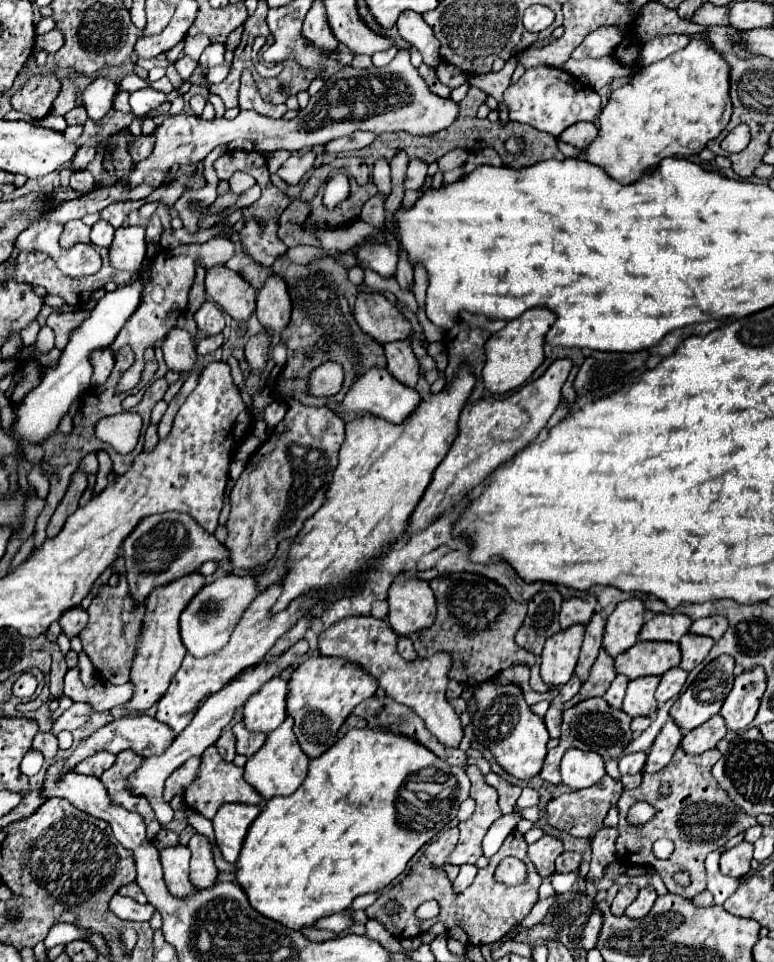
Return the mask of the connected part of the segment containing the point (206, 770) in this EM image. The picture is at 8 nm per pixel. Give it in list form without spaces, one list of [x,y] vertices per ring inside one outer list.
[[[210,746],[204,752],[204,756],[200,758],[200,770],[198,770],[196,780],[184,792],[184,804],[190,810],[194,810],[194,812],[202,814],[204,818],[212,820],[214,814],[218,812],[220,804],[226,804],[226,802],[244,802],[244,804],[258,804],[258,806],[264,804],[260,794],[256,790],[252,790],[250,784],[242,778],[242,768],[224,762],[222,756],[218,754],[216,746]]]

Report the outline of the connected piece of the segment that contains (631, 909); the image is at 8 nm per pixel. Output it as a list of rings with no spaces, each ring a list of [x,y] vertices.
[[[648,886],[648,888],[642,888],[640,894],[638,894],[638,898],[634,900],[634,904],[630,904],[630,906],[626,908],[624,916],[632,918],[632,920],[642,920],[642,918],[646,918],[648,912],[652,910],[654,900],[656,900],[656,892],[654,892],[650,886]]]

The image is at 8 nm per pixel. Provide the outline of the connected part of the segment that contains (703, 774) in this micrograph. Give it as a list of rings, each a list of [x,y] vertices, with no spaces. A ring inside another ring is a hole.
[[[678,748],[672,760],[668,762],[668,766],[664,766],[656,774],[642,774],[642,784],[634,790],[624,790],[618,800],[618,808],[620,808],[620,822],[618,822],[620,836],[616,840],[618,862],[624,866],[626,864],[652,866],[664,880],[670,894],[678,894],[688,900],[692,900],[696,894],[706,890],[706,866],[704,866],[706,856],[712,850],[722,848],[736,834],[746,832],[748,828],[756,824],[756,818],[748,816],[740,806],[736,806],[730,800],[730,796],[722,788],[718,788],[718,782],[712,778],[710,770],[720,756],[722,754],[716,748],[698,756],[690,756],[682,748]],[[662,782],[668,782],[672,786],[672,794],[664,796],[664,800],[658,798],[658,786]],[[636,802],[652,804],[656,808],[656,816],[650,822],[642,824],[642,828],[634,834],[626,816],[628,816],[630,806]],[[656,838],[668,838],[674,842],[674,852],[668,860],[654,860],[652,844],[656,842]],[[678,870],[684,870],[690,874],[692,878],[690,886],[686,888],[676,886],[672,874]]]

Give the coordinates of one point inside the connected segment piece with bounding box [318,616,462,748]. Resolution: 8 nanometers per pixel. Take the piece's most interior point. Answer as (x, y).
(367, 642)

